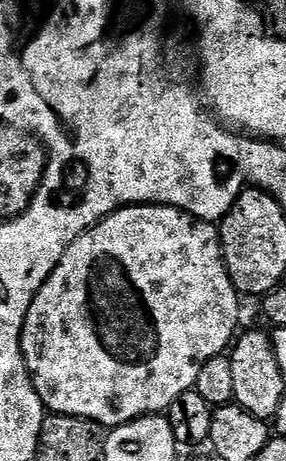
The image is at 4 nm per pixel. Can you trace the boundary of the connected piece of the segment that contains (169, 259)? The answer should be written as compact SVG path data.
M145 204L123 206L107 218L99 219L94 226L96 227L93 230L92 227L85 229L84 233L74 240L74 244L62 256L54 272L44 281L44 287L36 294L22 332L22 352L32 374L32 383L36 385L38 396L44 401L45 411L94 420L105 428L115 428L133 422L135 418L156 416L167 411L174 404L174 400L178 400L178 396L195 387L204 363L212 358L221 357L233 345L241 329L239 326L242 298L237 293L224 263L219 229L211 222L203 222L201 218L173 206Z

